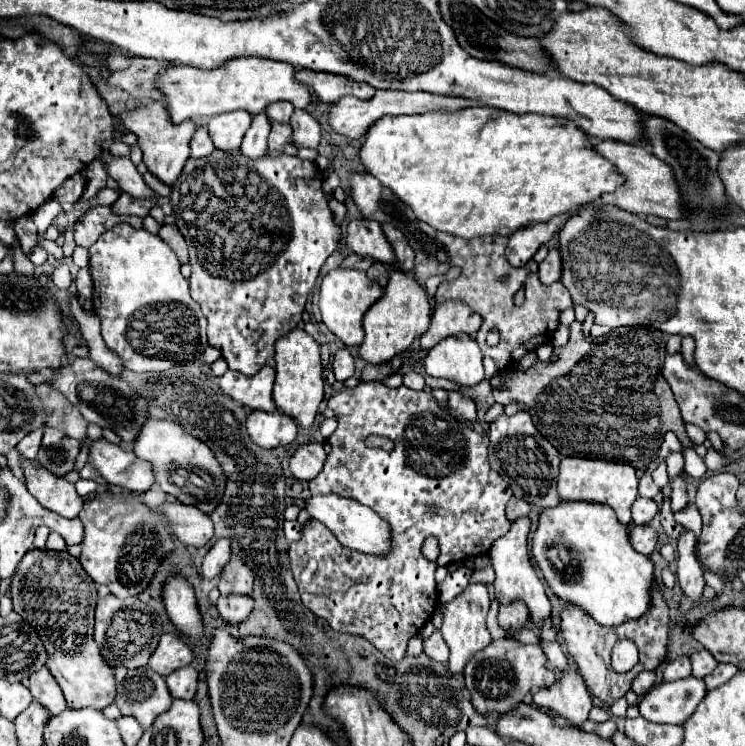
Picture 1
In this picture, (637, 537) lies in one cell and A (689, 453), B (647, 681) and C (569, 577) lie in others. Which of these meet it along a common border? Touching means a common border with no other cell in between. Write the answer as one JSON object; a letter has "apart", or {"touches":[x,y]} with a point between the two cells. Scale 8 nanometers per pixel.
{"A":"apart","B":"apart","C":{"touches":[632,545]}}

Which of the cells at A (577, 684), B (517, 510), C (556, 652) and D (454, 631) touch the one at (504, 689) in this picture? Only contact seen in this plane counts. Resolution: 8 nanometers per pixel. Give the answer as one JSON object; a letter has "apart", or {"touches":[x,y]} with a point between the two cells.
{"A":{"touches":[549,685]},"B":"apart","C":{"touches":[547,661]},"D":{"touches":[475,656]}}

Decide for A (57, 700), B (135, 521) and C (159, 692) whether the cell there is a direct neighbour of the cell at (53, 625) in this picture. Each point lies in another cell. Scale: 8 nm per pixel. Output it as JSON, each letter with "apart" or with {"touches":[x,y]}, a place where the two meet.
{"A":{"touches":[58,685]},"B":{"touches":[86,573]},"C":{"touches":[115,692]}}

